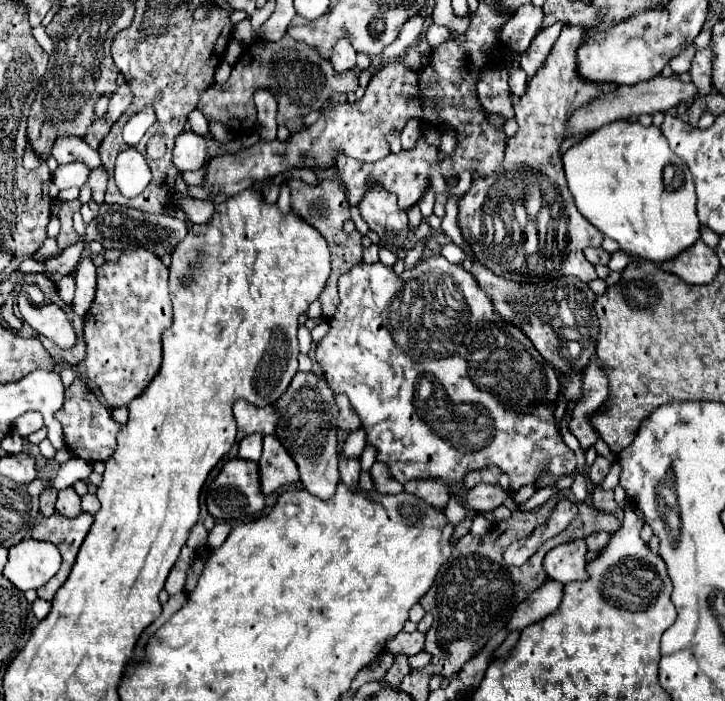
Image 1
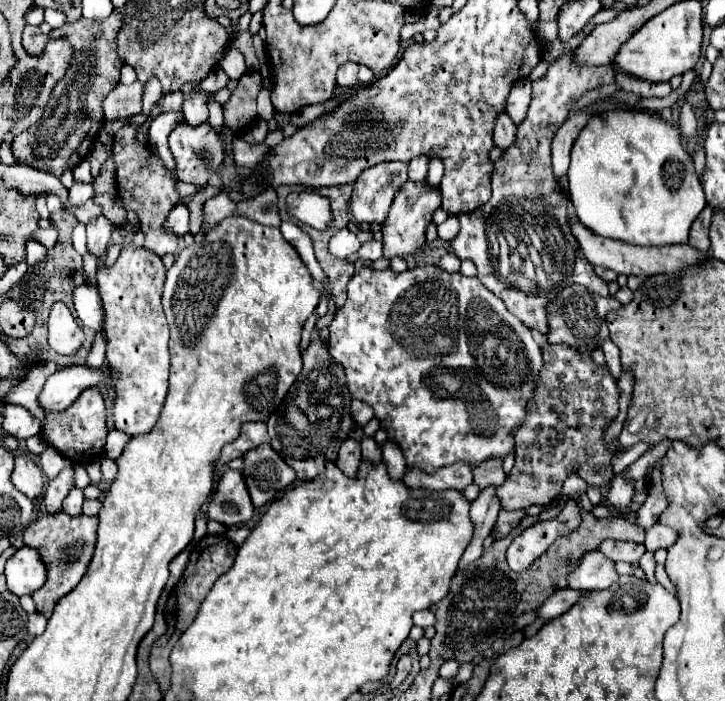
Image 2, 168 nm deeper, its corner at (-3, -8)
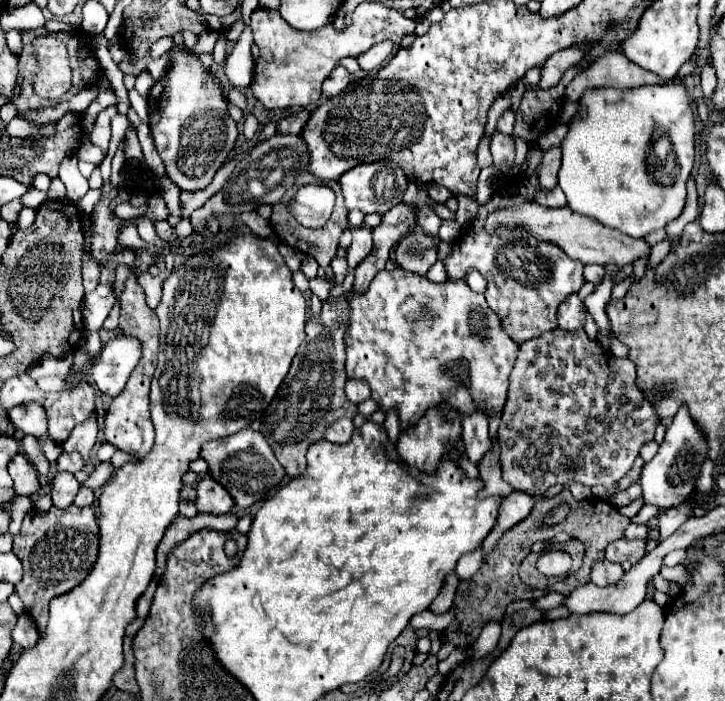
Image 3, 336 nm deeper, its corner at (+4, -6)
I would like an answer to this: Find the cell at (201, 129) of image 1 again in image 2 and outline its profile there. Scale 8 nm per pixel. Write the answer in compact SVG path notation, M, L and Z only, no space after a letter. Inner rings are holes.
M168 111L168 113L158 115L150 123L150 129L148 129L148 137L150 137L152 149L164 159L164 165L166 165L166 168L172 175L177 175L177 173L173 155L168 151L168 133L172 131L172 125L176 125L176 121L184 121L182 111L178 111L178 113Z

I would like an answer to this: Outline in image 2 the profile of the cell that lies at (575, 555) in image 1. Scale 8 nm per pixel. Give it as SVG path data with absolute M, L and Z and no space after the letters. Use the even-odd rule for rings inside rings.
M598 549L582 555L580 563L568 573L568 587L576 591L594 591L606 589L618 579L614 563L604 557Z

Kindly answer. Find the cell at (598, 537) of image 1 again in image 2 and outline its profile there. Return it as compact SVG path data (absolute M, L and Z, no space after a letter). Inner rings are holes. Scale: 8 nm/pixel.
M604 539L600 543L600 551L612 559L612 561L628 561L628 563L636 563L642 555L644 555L644 545L632 543L632 541L612 541L612 539Z

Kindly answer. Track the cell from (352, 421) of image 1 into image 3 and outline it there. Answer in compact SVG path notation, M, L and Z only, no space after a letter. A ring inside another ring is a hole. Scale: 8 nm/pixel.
M347 379L347 383L345 383L345 395L347 395L349 401L361 403L361 401L371 397L371 391L369 391L369 385L361 383L361 379Z

